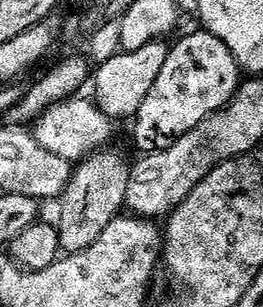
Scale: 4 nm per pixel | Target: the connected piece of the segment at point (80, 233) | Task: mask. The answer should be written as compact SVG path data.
M112 151L93 152L79 161L58 200L60 246L65 253L81 252L94 246L94 242L102 238L102 230L106 230L106 226L110 226L110 222L114 222L125 211L126 190L130 186L132 168L118 153Z

